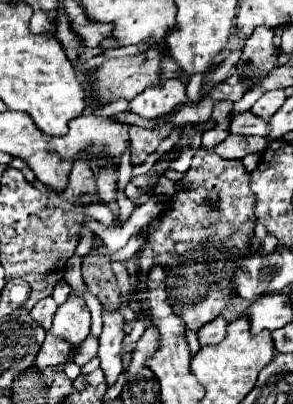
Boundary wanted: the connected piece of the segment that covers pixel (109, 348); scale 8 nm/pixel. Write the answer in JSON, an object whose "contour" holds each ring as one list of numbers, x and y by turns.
{"contour":[[105,310,101,312,103,316,103,332,99,336,99,360,101,360,101,370,107,378,107,384,111,386,117,376,123,372,121,366,121,342,125,338,123,332,123,316,119,310]]}

